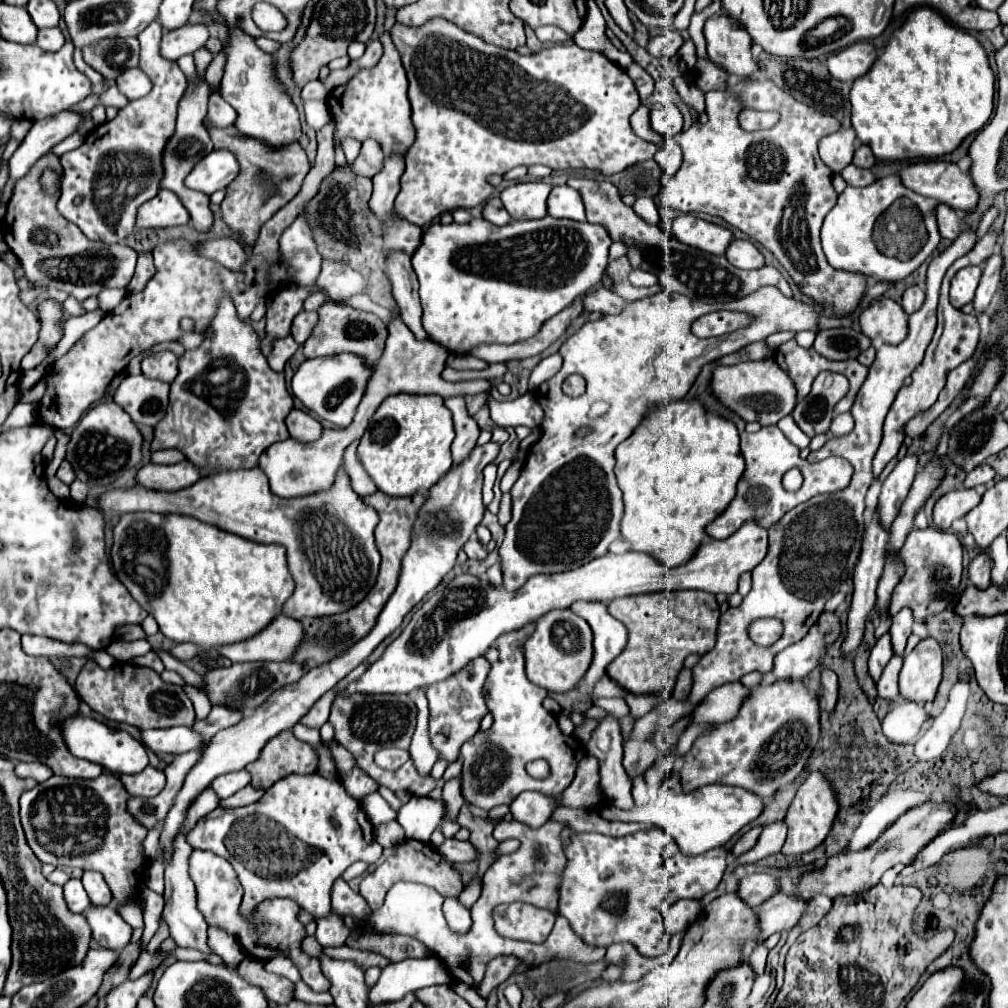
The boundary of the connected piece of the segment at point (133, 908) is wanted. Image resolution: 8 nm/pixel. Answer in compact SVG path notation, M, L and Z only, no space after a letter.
M127 899L123 905L117 905L117 913L133 927L133 929L137 929L137 927L143 927L143 917L141 917L141 905L139 905L139 901L135 899L135 901L131 901L131 899Z

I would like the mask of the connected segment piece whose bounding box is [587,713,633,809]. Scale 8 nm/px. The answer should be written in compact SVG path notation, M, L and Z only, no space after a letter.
M613 713L599 719L599 725L591 733L587 743L587 751L599 759L599 775L601 789L605 789L607 799L621 809L633 807L631 797L631 781L625 775L621 765L623 759L623 735L621 725Z

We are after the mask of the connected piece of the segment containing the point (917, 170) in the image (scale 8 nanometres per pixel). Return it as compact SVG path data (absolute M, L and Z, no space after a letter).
M915 163L903 169L903 185L919 195L937 199L955 211L971 213L979 203L979 193L973 179L959 171L955 163Z

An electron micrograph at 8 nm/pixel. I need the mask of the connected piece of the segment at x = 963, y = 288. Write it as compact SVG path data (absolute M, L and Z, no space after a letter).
M963 267L957 271L957 275L951 281L951 305L961 309L963 305L973 301L975 289L979 285L983 269L981 267Z

